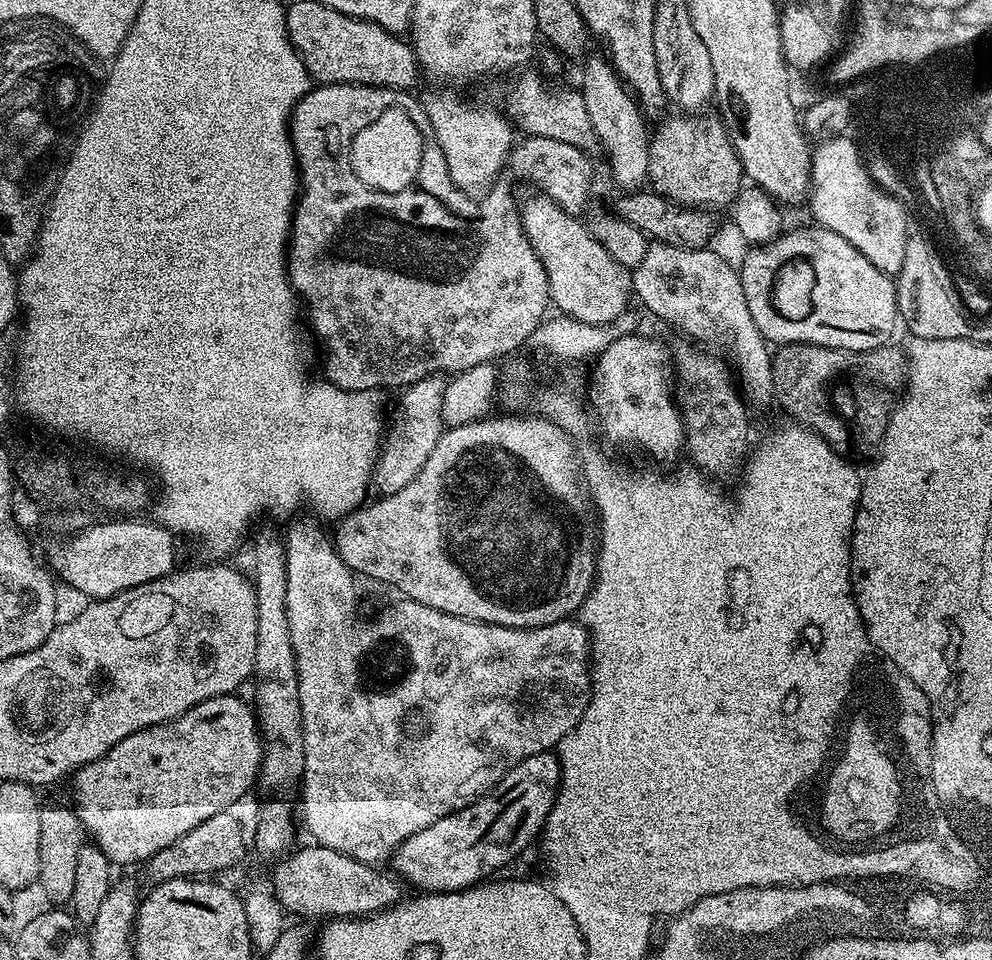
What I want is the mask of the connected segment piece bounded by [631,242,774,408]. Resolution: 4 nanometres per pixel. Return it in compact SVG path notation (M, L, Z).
M649 243L642 262L631 269L635 299L640 299L658 319L673 324L690 339L709 344L712 347L709 349L727 357L738 373L738 387L745 401L764 408L774 400L773 353L758 326L754 326L754 318L750 318L750 306L746 306L739 271L733 265L731 268L710 249L708 246L685 248L674 244Z

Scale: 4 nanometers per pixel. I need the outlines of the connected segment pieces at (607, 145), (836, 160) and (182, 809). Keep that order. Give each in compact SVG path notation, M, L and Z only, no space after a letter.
M603 55L591 56L583 61L584 73L578 83L578 90L586 102L586 114L590 114L590 126L594 126L594 134L600 140L603 155L608 155L612 176L621 184L621 189L639 189L648 178L650 128L644 125L645 113L612 67L612 61Z
M841 134L819 141L812 148L812 182L810 201L812 216L819 227L842 234L850 246L854 246L878 270L895 278L902 270L904 229L908 216L894 196L875 183L868 172L868 165L861 149L856 149L852 140Z
M229 694L204 700L198 706L186 710L186 714L182 714L178 718L167 720L165 724L158 726L150 726L146 730L138 730L134 734L130 734L130 738L122 738L122 742L118 742L118 746L111 748L102 758L89 764L83 764L82 767L76 769L70 780L72 796L76 799L74 801L76 813L82 822L85 833L90 837L91 843L102 849L109 862L116 866L119 864L135 864L136 866L151 859L160 850L177 843L183 835L188 834L190 830L201 825L208 818L212 818L219 812L229 811L232 808L231 804L238 803L251 790L252 784L254 788L260 774L260 759L264 757L262 737L258 731L258 721L253 705L249 701L247 704L246 701L239 700L238 697L239 695Z

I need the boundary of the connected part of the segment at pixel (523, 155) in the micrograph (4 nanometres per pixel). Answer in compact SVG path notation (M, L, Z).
M524 136L513 147L510 153L510 168L516 176L537 184L543 195L549 196L556 204L560 204L567 212L579 213L592 188L593 157L583 152L578 146L570 146L570 142L558 142L554 138L538 138Z

